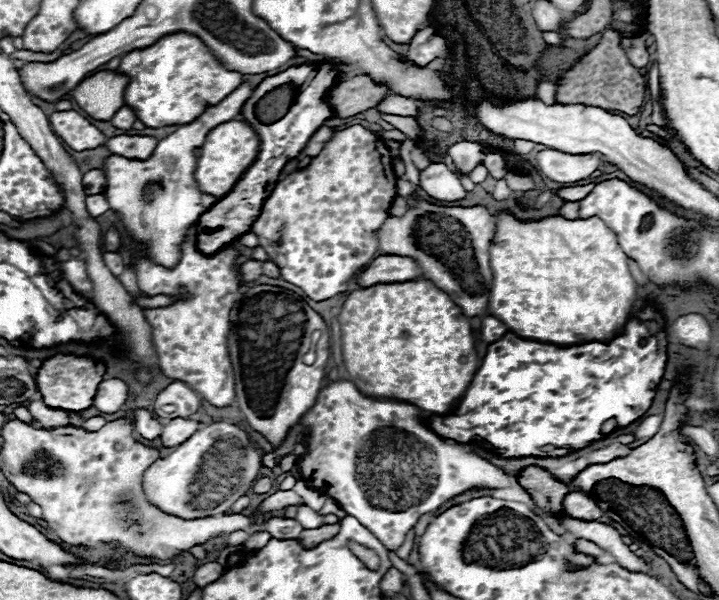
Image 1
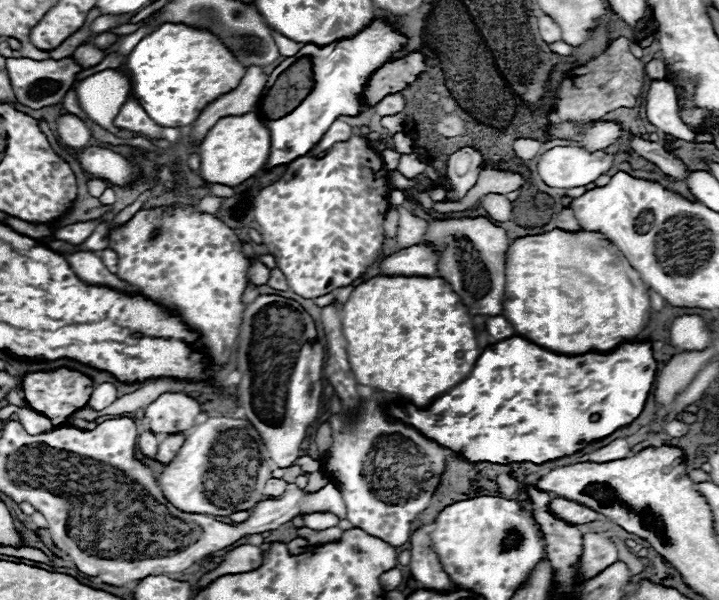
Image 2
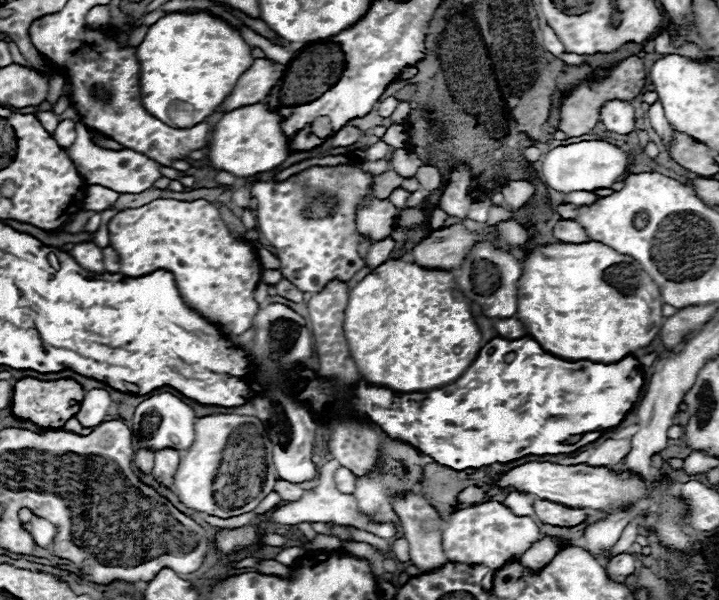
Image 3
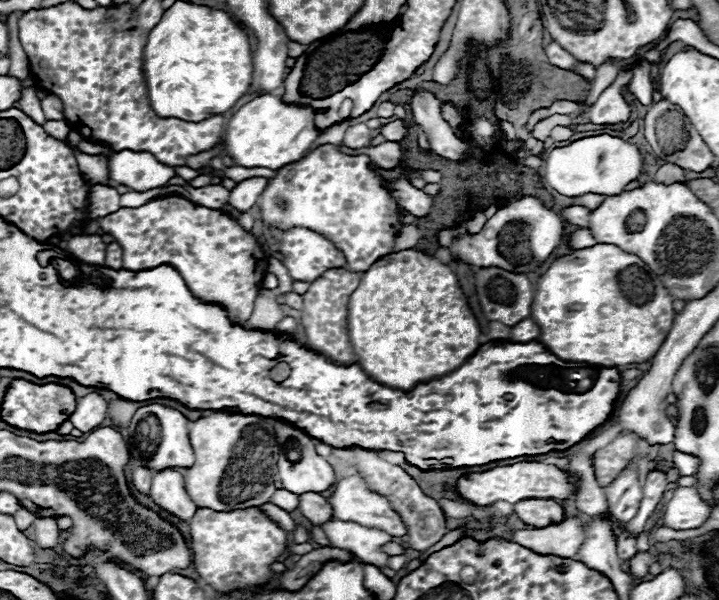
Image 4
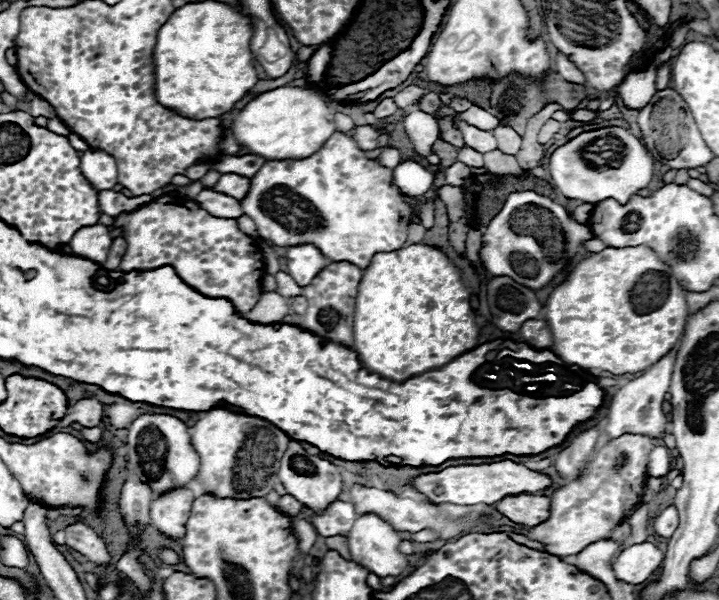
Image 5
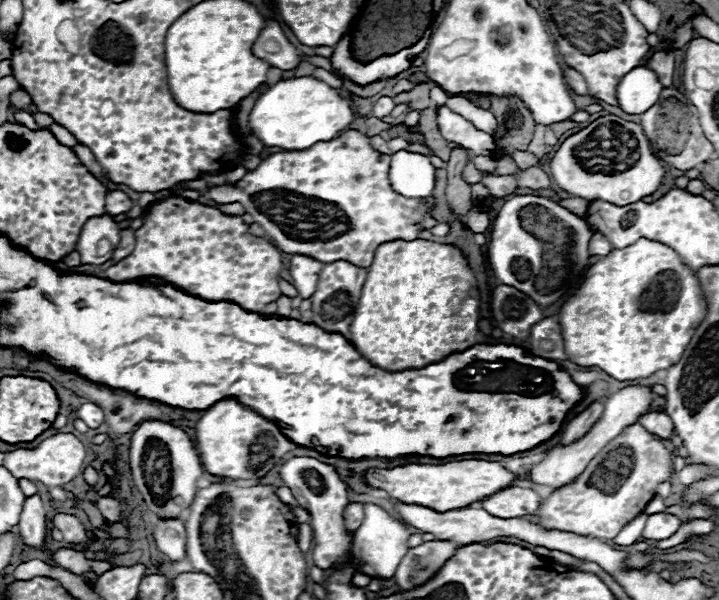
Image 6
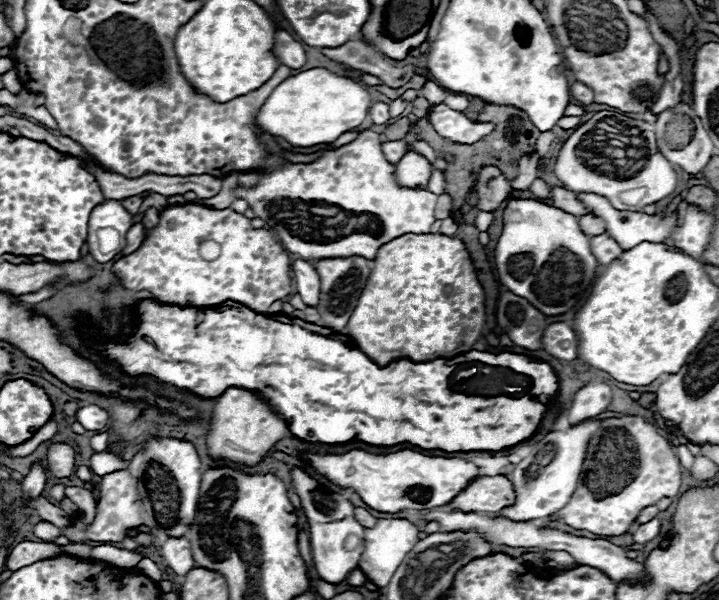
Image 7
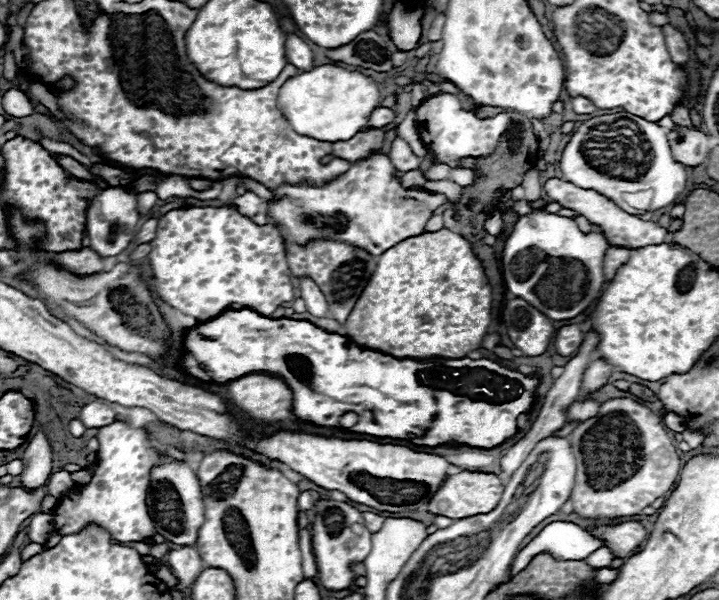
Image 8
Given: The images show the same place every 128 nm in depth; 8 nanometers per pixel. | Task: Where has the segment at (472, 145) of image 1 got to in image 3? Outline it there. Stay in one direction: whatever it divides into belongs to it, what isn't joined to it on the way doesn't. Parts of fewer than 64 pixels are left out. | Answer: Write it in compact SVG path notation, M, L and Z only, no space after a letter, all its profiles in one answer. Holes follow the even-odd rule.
M456 166L450 176L448 176L448 184L442 192L440 198L440 208L448 214L448 216L458 216L458 218L466 218L466 208L470 202L472 174L468 170L468 166Z

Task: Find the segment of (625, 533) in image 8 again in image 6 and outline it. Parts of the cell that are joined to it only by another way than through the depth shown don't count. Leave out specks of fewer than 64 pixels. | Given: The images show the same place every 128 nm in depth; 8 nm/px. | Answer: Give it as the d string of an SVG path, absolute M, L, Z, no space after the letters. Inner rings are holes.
M666 512L652 514L646 520L646 526L644 526L642 536L648 538L648 540L666 540L672 534L676 534L676 530L680 528L680 524L682 522L674 514L666 514Z

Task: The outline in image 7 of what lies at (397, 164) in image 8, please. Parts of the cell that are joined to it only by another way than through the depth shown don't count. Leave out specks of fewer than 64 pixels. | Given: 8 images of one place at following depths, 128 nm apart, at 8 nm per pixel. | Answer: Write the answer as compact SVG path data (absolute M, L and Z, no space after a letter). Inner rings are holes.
M398 140L398 142L384 142L382 144L382 154L386 156L388 162L396 164L404 154L408 152L408 146L404 140Z

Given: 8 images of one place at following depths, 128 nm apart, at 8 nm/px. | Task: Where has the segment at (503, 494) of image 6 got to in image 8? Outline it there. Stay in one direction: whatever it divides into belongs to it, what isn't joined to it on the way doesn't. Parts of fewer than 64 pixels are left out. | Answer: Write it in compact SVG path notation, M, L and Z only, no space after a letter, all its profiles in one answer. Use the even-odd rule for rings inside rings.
M460 472L450 478L440 486L438 494L430 500L430 512L448 516L448 518L468 518L474 514L484 514L490 512L498 506L500 498L504 492L504 484L496 474L484 474L484 472Z

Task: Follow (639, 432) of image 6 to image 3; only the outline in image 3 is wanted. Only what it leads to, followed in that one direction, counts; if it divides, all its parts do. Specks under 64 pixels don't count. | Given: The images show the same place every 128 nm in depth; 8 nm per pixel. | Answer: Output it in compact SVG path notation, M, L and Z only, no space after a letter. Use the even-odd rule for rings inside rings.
M610 438L606 442L602 442L598 448L594 448L594 452L588 456L588 464L590 466L610 466L616 468L624 456L630 452L630 440L616 440ZM542 536L524 556L522 556L522 566L532 570L532 572L538 572L542 570L552 558L554 554L558 552L558 542L550 536Z

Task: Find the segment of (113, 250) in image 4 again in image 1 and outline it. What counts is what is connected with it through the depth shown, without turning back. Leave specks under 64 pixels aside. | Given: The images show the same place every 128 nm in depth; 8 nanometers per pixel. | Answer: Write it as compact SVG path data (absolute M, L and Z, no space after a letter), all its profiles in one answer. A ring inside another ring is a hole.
M104 252L104 264L110 268L112 274L120 276L124 270L126 270L126 264L124 264L124 258L118 254L118 252Z

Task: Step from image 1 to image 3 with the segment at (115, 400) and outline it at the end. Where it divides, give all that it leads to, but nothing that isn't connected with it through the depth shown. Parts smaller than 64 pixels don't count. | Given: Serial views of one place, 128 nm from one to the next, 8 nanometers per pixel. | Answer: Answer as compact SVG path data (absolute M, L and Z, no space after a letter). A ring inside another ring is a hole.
M102 388L88 390L76 418L80 420L80 424L84 428L94 428L94 426L104 422L106 410L108 410L110 404L112 404L112 398L110 398L110 394L106 390L102 390Z

